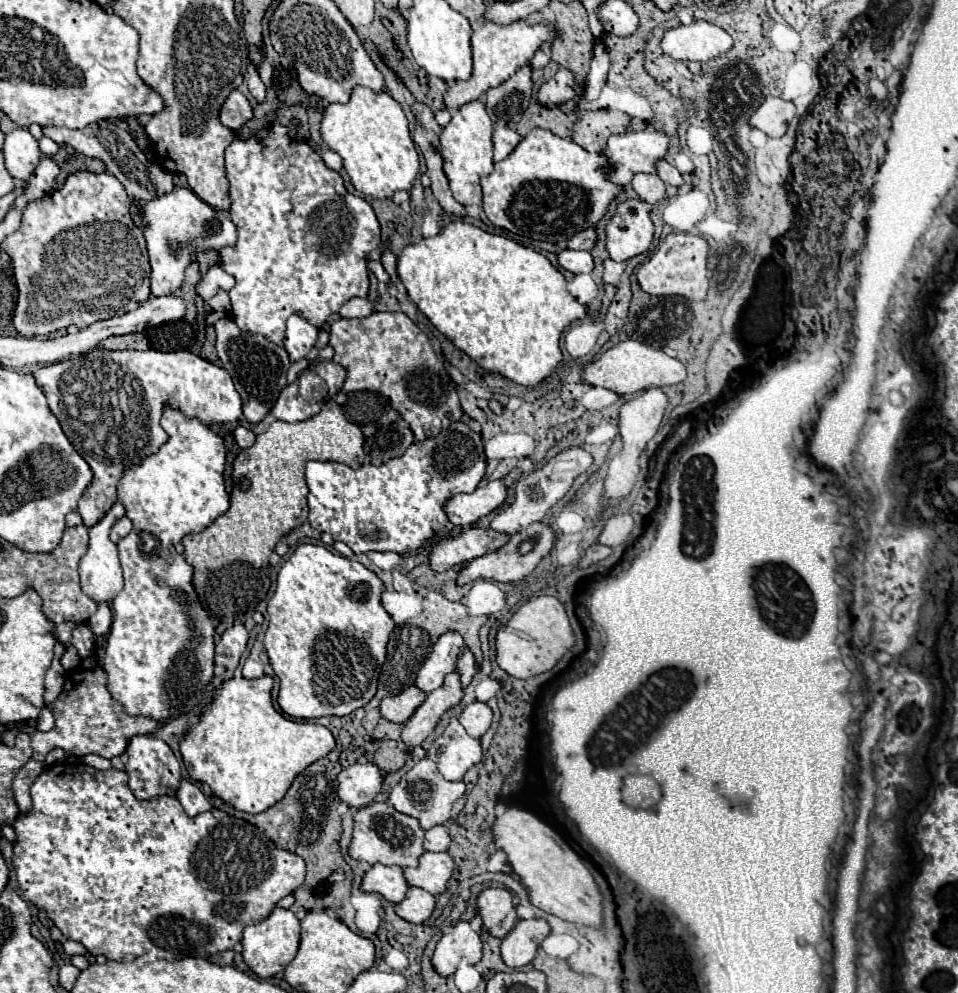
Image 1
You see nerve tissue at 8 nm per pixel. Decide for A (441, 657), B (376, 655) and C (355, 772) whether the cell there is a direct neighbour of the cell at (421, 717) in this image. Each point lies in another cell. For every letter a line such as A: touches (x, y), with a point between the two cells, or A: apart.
A: touches (443, 682)
B: apart
C: apart

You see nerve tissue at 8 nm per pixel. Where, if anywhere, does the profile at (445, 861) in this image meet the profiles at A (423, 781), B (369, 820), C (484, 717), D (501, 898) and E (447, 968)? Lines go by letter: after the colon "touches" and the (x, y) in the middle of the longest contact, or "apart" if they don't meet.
A: apart
B: touches (418, 862)
C: apart
D: apart
E: apart

